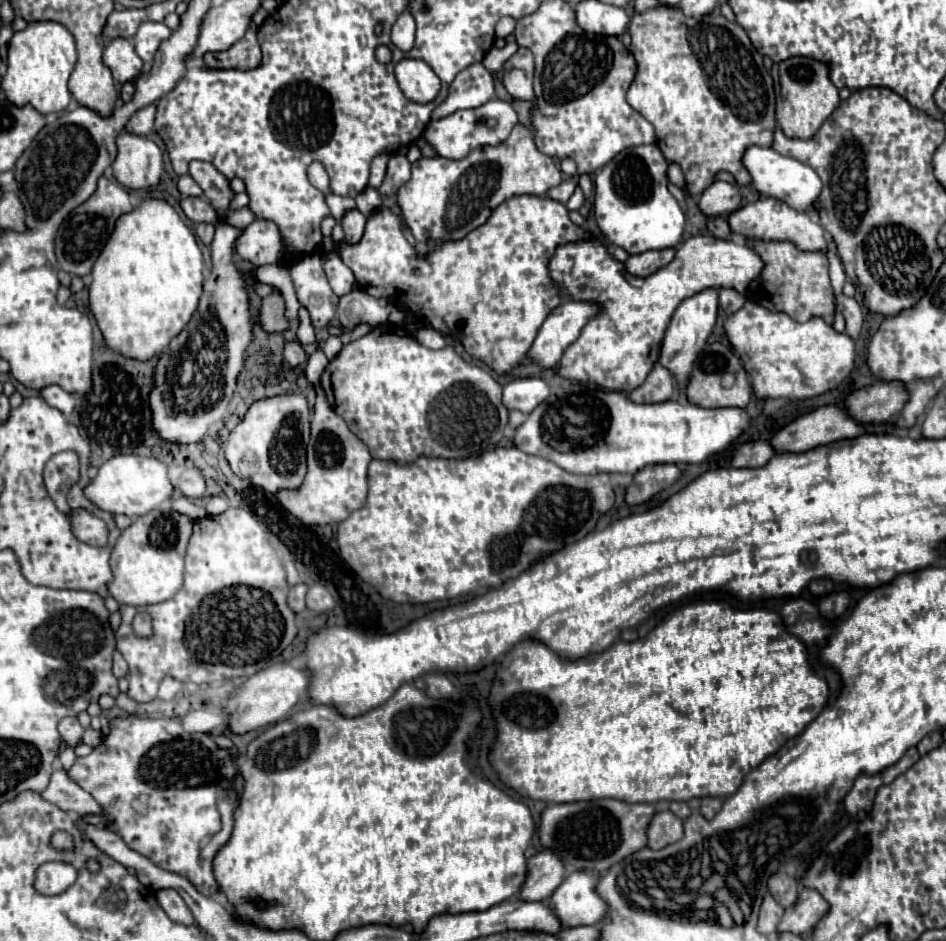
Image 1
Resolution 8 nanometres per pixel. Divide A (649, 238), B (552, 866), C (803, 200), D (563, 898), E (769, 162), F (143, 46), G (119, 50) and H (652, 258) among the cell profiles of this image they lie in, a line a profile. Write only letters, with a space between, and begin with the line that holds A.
A
B
C E
D
F
G
H

